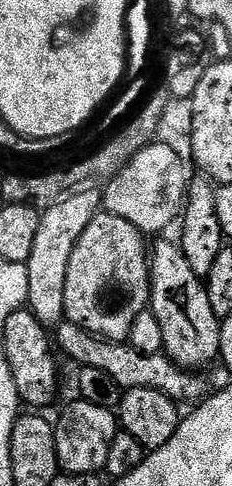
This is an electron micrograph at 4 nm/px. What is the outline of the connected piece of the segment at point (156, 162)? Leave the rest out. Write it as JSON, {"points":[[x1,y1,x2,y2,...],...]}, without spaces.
{"points":[[153,142,131,156,110,180,101,207,116,218,132,222,143,234,162,232,170,223,179,219,192,183,188,164,171,147]]}

